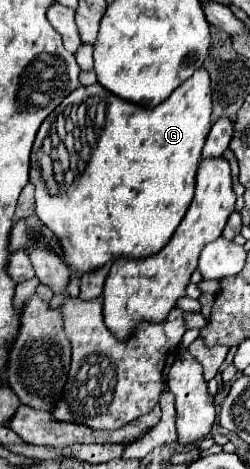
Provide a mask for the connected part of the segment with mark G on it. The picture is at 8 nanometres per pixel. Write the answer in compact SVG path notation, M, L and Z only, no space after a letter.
M203 68L153 110L123 102L101 84L87 86L83 102L93 96L107 106L105 126L87 168L65 196L47 194L47 186L39 178L41 170L35 162L39 142L31 154L29 180L35 184L37 218L53 232L67 266L75 272L69 276L65 294L51 298L53 306L61 306L67 296L79 296L83 274L103 268L115 258L153 256L171 240L193 200L195 172L211 128L211 84Z

